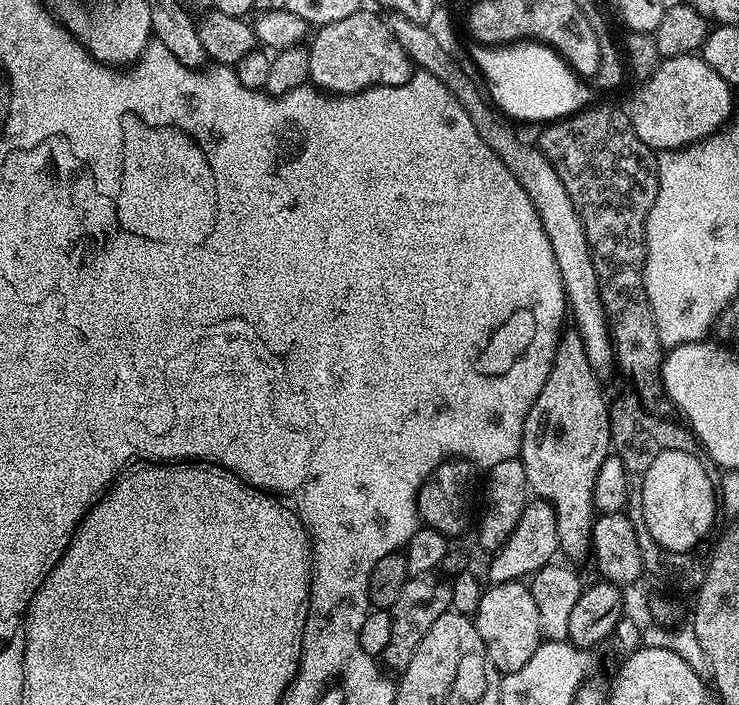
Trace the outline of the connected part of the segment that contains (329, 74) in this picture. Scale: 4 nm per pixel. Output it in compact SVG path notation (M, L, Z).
M367 10L319 25L306 49L311 83L328 94L349 96L377 84L398 86L407 82L414 71L414 61L392 33L391 23Z

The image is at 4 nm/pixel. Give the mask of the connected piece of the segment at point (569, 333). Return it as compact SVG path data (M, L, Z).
M567 329L561 333L559 344L555 348L555 358L549 363L546 385L542 387L542 393L535 399L534 406L530 408L530 413L523 422L518 459L523 462L529 491L535 497L551 504L556 512L560 552L568 555L569 561L580 560L591 553L594 480L602 462L612 450L610 408L607 399L604 400L600 384L602 384L601 379L590 366L586 356L584 340L575 329Z

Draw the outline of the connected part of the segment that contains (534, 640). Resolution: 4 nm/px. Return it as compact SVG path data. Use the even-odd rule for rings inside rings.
M518 580L485 587L482 598L478 602L474 623L486 646L486 654L490 658L490 662L501 674L522 670L522 666L526 666L526 662L530 662L530 658L534 658L534 650L538 650L538 646L542 642L538 626L538 606L534 606L534 594L527 583Z

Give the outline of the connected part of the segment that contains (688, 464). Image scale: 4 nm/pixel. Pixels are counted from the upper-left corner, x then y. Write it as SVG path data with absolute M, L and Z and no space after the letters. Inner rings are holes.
M671 448L651 457L641 475L643 517L651 537L671 552L687 552L711 530L718 512L718 494L705 466L687 449Z

